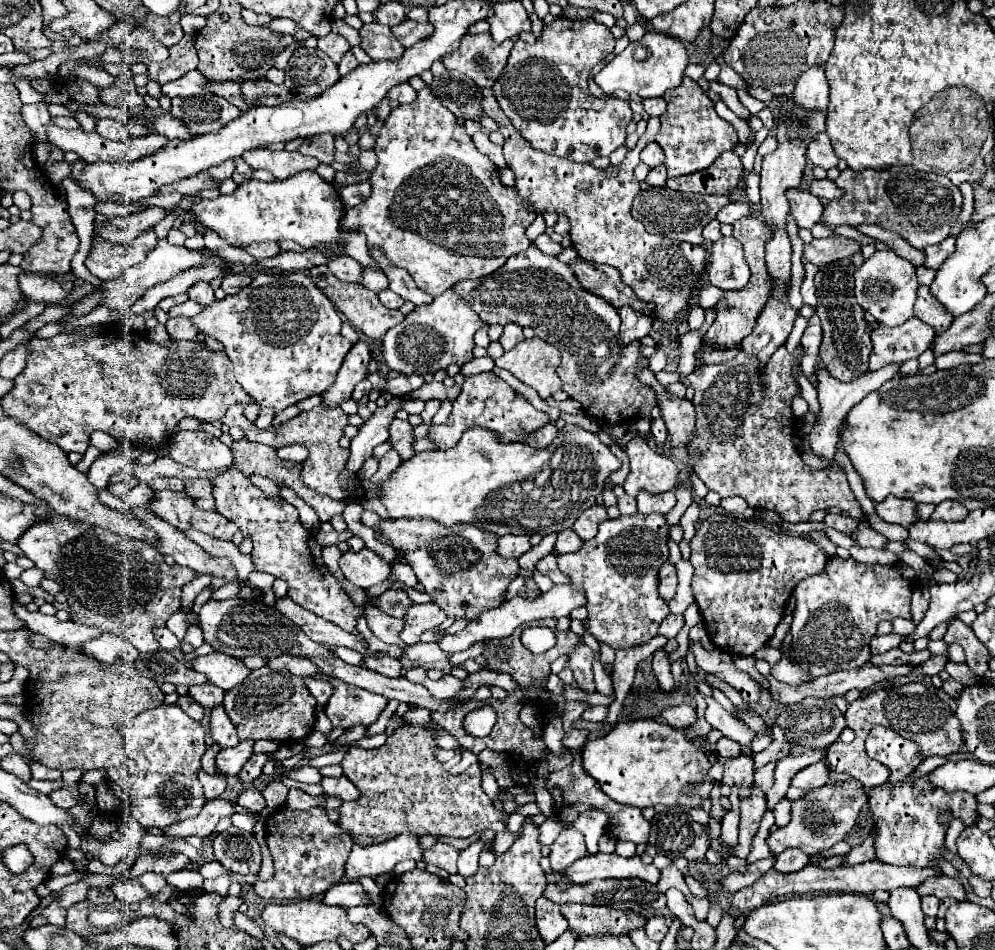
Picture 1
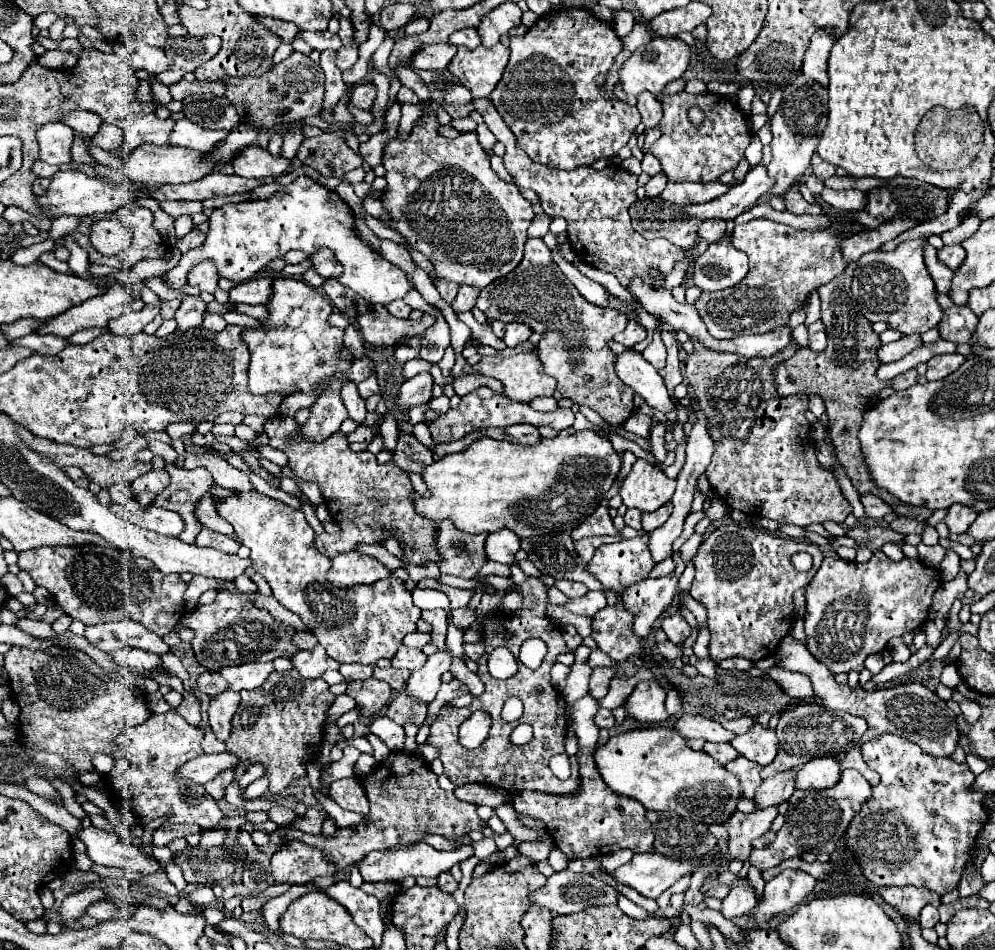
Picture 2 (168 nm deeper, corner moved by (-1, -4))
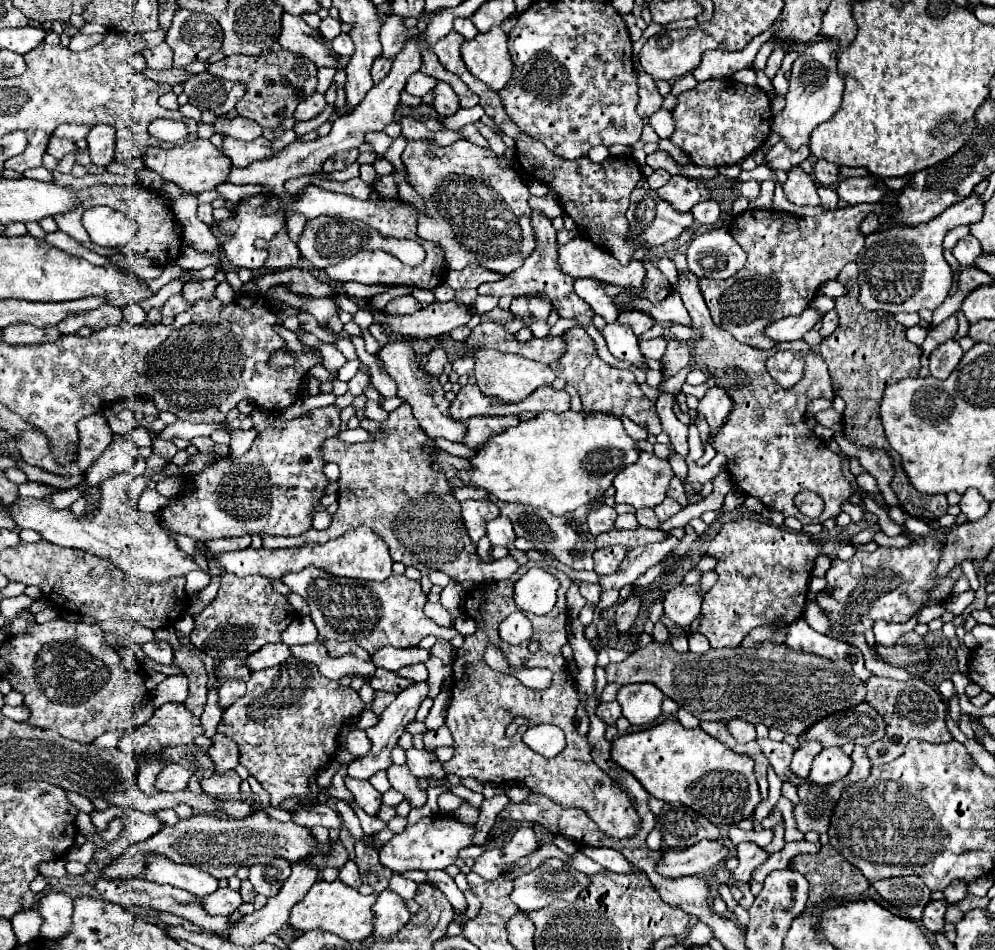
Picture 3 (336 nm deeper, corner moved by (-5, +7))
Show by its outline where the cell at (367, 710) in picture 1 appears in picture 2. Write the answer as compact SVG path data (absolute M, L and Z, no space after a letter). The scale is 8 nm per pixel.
M370 677L366 681L350 681L346 695L350 695L356 701L360 717L374 719L388 705L392 689L388 687L388 683Z

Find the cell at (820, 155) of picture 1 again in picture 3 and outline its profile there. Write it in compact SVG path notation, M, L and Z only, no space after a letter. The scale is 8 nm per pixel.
M818 160L816 166L814 166L814 180L822 186L836 186L838 180L840 180L840 174L838 174L838 166L836 164L830 164L826 160Z

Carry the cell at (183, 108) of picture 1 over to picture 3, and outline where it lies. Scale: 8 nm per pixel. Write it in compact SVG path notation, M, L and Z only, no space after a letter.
M202 72L184 82L184 92L188 94L190 104L200 110L210 110L216 116L224 116L244 96L244 84L220 80L208 72Z

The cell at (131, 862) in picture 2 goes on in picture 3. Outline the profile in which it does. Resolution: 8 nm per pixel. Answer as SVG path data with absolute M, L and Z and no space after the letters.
M148 856L144 878L158 884L170 884L182 888L194 896L208 896L216 892L218 880L196 866L176 864L166 856Z

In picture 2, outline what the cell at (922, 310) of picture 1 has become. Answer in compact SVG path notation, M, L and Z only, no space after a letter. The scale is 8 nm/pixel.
M948 307L938 323L940 337L954 343L970 343L970 335L978 325L978 317L970 307Z

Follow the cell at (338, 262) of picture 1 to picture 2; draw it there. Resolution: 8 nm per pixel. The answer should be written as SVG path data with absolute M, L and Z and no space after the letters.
M318 249L314 255L310 255L312 267L322 275L322 277L340 277L342 275L342 263L336 261L334 253L330 249Z

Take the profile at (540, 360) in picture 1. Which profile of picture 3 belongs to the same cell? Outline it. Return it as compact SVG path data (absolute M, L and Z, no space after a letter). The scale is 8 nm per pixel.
M478 350L474 354L476 360L476 384L480 386L480 392L492 398L500 398L502 402L518 402L530 396L540 386L552 386L554 372L540 362L526 360L516 354L504 354L496 350Z

